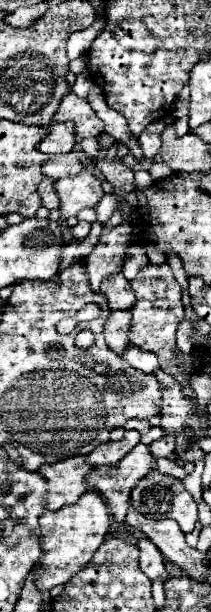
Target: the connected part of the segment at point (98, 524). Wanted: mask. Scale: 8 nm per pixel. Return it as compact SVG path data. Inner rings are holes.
M94 490L82 494L74 506L60 508L56 512L46 510L40 516L40 532L42 532L40 546L44 550L44 556L40 558L40 564L38 564L38 568L40 568L40 574L36 578L38 590L42 590L42 592L52 590L54 586L70 582L70 578L74 574L80 574L80 570L88 566L88 562L94 558L96 550L106 540L108 530L110 530L108 504Z

